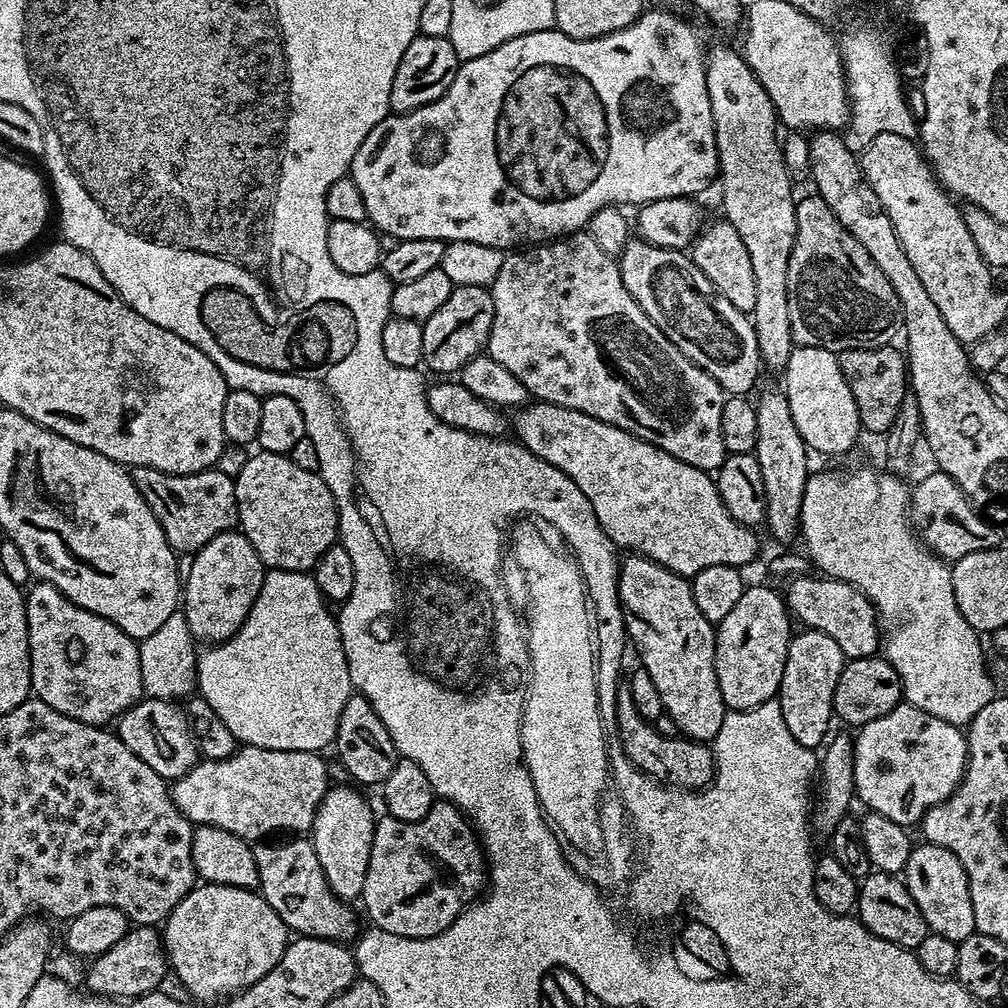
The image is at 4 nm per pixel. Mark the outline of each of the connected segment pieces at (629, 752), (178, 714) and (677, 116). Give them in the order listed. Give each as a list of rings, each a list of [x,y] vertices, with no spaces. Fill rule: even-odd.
[[[621,686],[616,692],[616,721],[618,722],[618,738],[622,742],[622,750],[638,770],[648,776],[681,790],[699,790],[707,788],[716,775],[716,753],[707,743],[675,735],[663,736],[649,720],[642,718],[634,707],[634,698],[630,698],[630,690]]]
[[[141,699],[128,708],[114,724],[114,731],[126,750],[142,758],[154,774],[164,780],[175,782],[178,777],[185,776],[198,763],[196,738],[192,735],[188,713],[179,703],[171,700]]]
[[[653,7],[641,12],[639,20],[630,26],[589,40],[570,38],[559,30],[522,34],[522,38],[510,38],[510,42],[502,42],[498,50],[490,50],[490,54],[482,54],[482,58],[463,61],[442,98],[413,112],[389,114],[370,130],[370,134],[366,134],[366,142],[358,146],[350,175],[354,186],[358,186],[358,194],[362,194],[371,227],[377,233],[394,234],[400,240],[434,238],[512,250],[517,246],[559,240],[562,236],[587,229],[592,215],[603,207],[639,206],[679,196],[699,197],[699,192],[706,191],[711,184],[713,187],[720,171],[710,94],[706,90],[706,48],[700,45],[695,30],[676,16],[679,15],[675,11]]]

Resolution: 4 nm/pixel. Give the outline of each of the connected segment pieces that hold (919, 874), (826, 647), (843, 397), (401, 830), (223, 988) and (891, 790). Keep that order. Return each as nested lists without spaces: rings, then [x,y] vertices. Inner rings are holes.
[[[922,842],[915,845],[909,854],[909,859],[904,871],[904,881],[911,892],[911,897],[918,903],[918,908],[927,922],[929,931],[941,934],[944,938],[960,943],[966,938],[975,935],[976,923],[974,922],[973,903],[970,902],[969,880],[956,855],[950,853],[940,844]]]
[[[809,628],[800,630],[793,635],[788,644],[786,666],[782,670],[782,682],[778,699],[782,706],[782,718],[790,722],[796,720],[832,720],[834,713],[835,687],[838,686],[839,675],[845,666],[846,658],[838,642]]]
[[[793,347],[782,373],[782,390],[790,405],[797,427],[809,451],[820,454],[842,454],[857,445],[862,429],[857,402],[842,374],[839,355],[824,347]]]
[[[436,802],[420,821],[399,821],[387,814],[376,821],[374,842],[370,850],[370,866],[366,870],[366,886],[362,905],[371,923],[386,930],[389,936],[405,936],[411,940],[437,936],[452,925],[470,904],[475,904],[486,888],[486,857],[479,839],[459,808],[447,802]]]
[[[204,882],[174,906],[162,925],[162,939],[174,976],[176,972],[194,999],[212,1004],[235,996],[270,974],[288,948],[290,929],[259,891]]]
[[[901,702],[896,708],[890,710],[888,714],[866,722],[858,728],[854,736],[853,746],[853,782],[855,784],[855,799],[864,803],[864,808],[869,812],[877,812],[890,818],[891,822],[896,822],[905,826],[919,825],[927,812],[934,806],[938,806],[943,800],[948,800],[954,794],[954,790],[960,785],[960,779],[964,776],[964,767],[968,764],[968,737],[957,725],[946,722],[942,718],[934,718],[934,714],[926,714],[926,710],[918,710],[912,704]]]

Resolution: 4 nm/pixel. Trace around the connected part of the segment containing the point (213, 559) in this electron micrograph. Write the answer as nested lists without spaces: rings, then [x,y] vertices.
[[[239,530],[210,538],[206,546],[194,553],[182,584],[182,611],[197,641],[218,644],[237,632],[242,622],[246,622],[250,606],[254,606],[258,598],[258,590],[262,590],[265,571],[254,546],[250,546]]]

